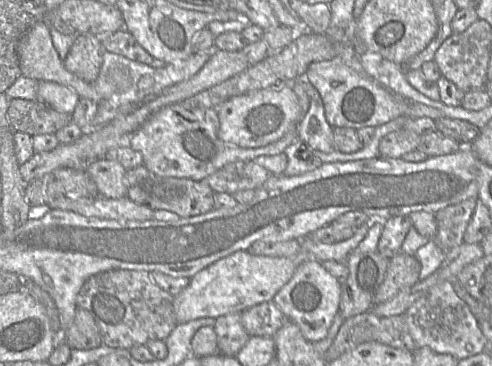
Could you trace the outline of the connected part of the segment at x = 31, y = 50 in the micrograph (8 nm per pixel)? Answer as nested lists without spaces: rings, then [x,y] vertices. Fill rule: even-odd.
[[[36,20],[24,33],[17,45],[17,55],[22,75],[38,81],[51,81],[65,85],[75,91],[80,98],[90,99],[96,103],[102,100],[93,83],[78,78],[64,67],[63,61],[54,48],[49,25],[44,20]]]

